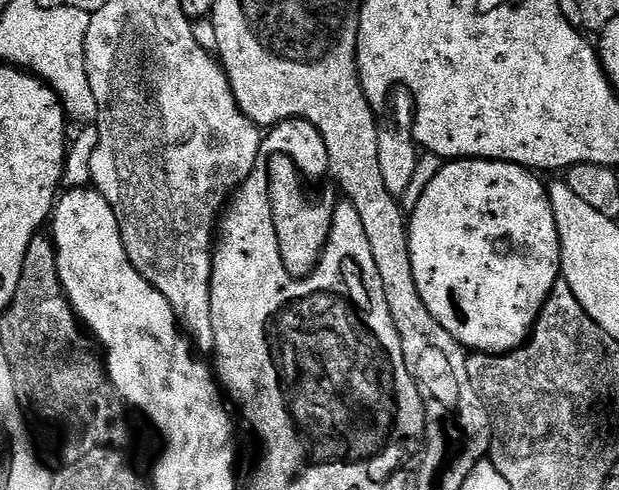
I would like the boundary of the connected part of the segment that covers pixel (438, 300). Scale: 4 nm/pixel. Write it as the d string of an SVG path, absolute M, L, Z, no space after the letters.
M461 158L448 160L443 163L441 171L434 180L426 186L418 206L407 219L408 247L410 248L410 268L414 272L414 284L418 288L418 296L422 296L422 304L454 336L454 340L461 346L472 352L482 354L509 354L517 350L519 346L528 341L532 327L536 325L536 318L540 315L540 309L547 298L553 297L552 289L556 281L561 281L561 260L558 226L555 224L554 209L548 199L548 187L544 182L540 183L533 171L515 166L512 162L489 162L486 158Z

